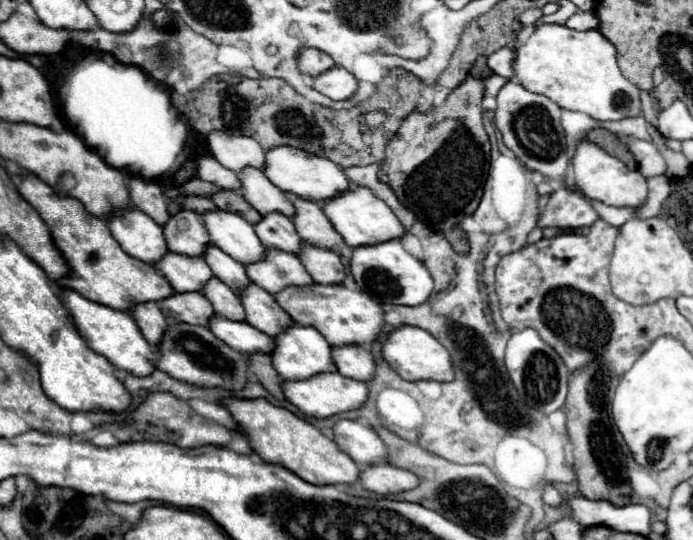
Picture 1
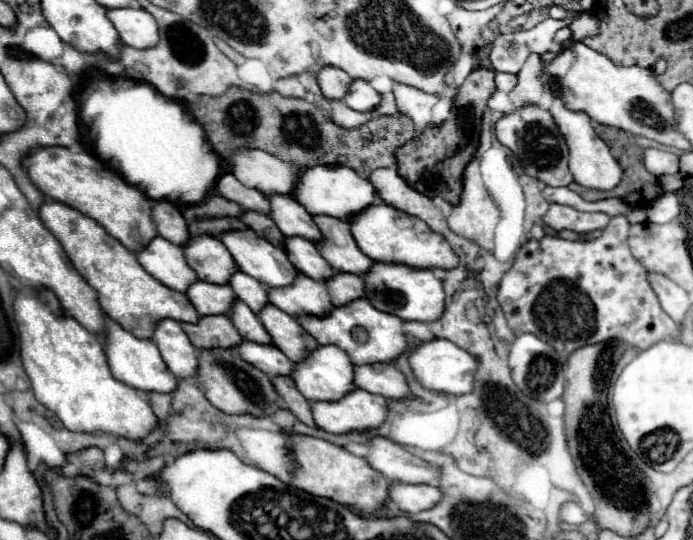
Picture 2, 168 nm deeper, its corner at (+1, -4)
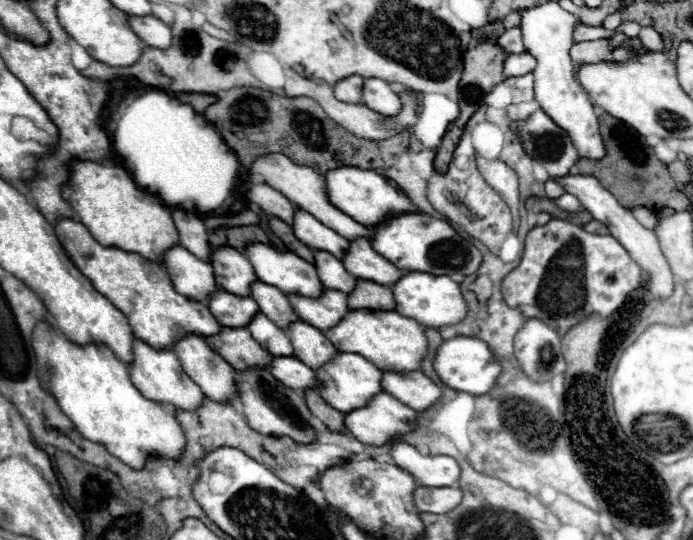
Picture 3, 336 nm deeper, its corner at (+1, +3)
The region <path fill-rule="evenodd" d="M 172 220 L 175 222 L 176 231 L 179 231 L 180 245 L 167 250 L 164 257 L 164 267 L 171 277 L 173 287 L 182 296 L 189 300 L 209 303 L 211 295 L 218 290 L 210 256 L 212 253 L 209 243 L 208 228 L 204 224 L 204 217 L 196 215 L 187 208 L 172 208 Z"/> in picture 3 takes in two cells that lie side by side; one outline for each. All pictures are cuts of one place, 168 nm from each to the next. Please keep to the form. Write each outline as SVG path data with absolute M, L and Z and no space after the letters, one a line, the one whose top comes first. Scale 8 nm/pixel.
M172 208L171 215L176 231L179 231L180 246L189 250L199 260L210 262L212 247L209 243L209 231L204 224L204 217L196 215L187 208Z
M183 246L167 250L163 265L175 290L189 300L209 303L211 295L219 288L212 264L199 260Z

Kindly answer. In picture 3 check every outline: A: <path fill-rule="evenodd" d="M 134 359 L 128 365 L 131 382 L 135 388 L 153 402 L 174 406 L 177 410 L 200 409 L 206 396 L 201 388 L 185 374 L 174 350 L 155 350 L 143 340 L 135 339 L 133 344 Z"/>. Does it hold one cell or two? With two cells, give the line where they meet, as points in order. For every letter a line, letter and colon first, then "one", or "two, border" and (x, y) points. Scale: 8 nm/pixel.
A: one

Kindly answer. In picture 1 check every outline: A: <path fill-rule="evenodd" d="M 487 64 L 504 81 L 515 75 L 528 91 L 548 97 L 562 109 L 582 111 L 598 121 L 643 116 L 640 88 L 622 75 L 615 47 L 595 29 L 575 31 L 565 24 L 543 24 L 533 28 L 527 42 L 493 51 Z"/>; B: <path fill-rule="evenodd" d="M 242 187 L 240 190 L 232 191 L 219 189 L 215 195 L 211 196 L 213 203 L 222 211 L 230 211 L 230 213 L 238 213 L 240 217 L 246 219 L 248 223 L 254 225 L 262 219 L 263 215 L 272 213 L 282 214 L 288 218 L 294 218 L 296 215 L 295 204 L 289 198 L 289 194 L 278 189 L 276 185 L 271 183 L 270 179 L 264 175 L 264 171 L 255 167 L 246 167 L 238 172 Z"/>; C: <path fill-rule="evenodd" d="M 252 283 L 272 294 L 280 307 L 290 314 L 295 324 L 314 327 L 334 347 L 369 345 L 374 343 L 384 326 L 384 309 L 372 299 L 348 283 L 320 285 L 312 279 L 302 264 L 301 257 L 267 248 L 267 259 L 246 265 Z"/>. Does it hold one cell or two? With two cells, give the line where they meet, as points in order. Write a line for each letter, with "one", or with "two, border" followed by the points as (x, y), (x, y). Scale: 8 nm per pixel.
A: two, border (513, 46), (515, 58), (512, 61), (512, 69), (515, 74)
B: two, border (239, 190), (250, 203), (262, 215)
C: two, border (314, 282), (302, 286), (287, 286), (273, 295)

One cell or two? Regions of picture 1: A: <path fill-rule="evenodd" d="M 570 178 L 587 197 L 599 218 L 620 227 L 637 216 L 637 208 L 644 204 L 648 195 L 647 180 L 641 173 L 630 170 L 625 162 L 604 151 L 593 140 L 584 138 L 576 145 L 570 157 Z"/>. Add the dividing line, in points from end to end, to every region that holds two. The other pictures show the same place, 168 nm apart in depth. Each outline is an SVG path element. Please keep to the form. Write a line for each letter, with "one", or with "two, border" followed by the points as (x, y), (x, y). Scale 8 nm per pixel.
A: two, border (587, 198), (601, 200), (605, 204), (613, 206), (629, 205), (636, 208)

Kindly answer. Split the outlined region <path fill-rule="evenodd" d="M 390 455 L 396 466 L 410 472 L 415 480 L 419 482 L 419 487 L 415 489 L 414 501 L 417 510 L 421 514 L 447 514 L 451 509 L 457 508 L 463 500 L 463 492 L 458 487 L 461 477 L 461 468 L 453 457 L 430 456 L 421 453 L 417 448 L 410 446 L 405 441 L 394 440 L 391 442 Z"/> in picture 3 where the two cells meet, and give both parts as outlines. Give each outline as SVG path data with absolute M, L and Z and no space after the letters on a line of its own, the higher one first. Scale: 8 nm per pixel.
M400 440L392 441L390 448L395 465L410 472L420 485L430 488L458 485L461 468L453 457L430 456Z
M419 485L415 489L414 501L421 514L447 514L457 508L463 500L463 492L458 485L446 488L430 488Z

